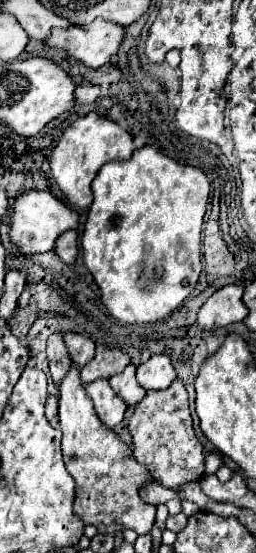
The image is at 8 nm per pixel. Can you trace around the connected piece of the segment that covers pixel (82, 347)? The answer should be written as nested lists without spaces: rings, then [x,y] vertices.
[[[66,332],[64,342],[68,346],[68,352],[74,364],[84,366],[88,360],[94,358],[94,342],[90,338],[84,338],[82,334],[76,334],[76,332]]]

